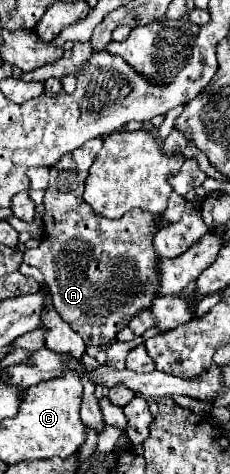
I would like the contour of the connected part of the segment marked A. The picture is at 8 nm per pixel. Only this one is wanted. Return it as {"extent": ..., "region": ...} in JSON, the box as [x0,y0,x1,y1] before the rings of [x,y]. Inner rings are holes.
{"extent":[23,139,159,349],"region":[[[93,139],[85,143],[85,147],[79,147],[77,151],[71,151],[69,155],[61,157],[57,165],[51,167],[51,177],[49,177],[49,187],[45,191],[45,215],[43,215],[43,227],[45,233],[41,237],[41,245],[37,249],[27,249],[23,253],[23,261],[27,265],[37,267],[45,275],[45,283],[49,287],[53,307],[81,335],[85,345],[97,345],[107,349],[109,343],[115,339],[115,335],[127,327],[131,317],[147,309],[149,303],[157,297],[153,295],[153,259],[157,259],[153,251],[153,225],[159,221],[159,215],[149,215],[145,211],[129,211],[129,215],[111,221],[111,219],[101,219],[89,211],[89,205],[81,199],[83,183],[89,175],[89,167],[101,149],[103,139]]]}

